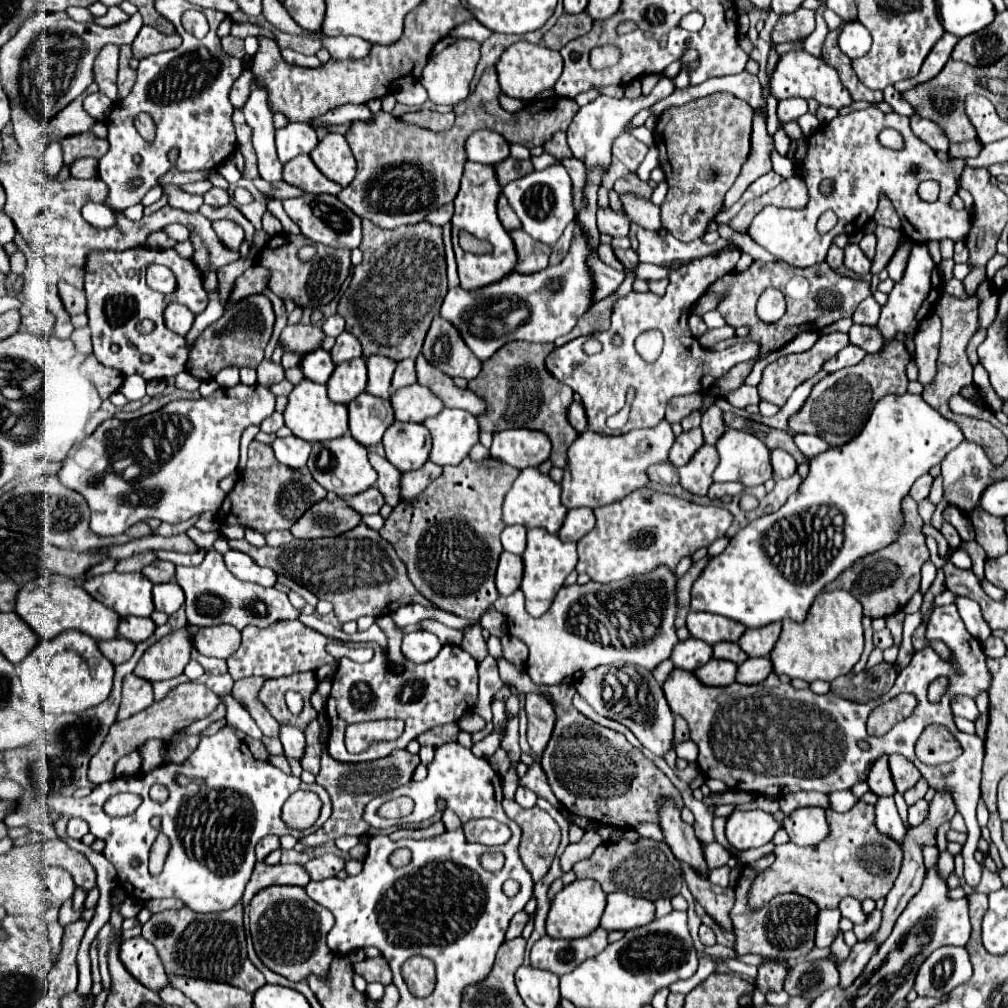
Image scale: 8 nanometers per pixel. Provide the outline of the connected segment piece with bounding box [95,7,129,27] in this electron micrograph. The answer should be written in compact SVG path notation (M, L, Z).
M111 7L111 9L107 11L107 15L105 15L105 17L97 17L95 21L97 21L99 25L113 27L113 25L121 25L121 21L127 21L127 19L129 19L129 15L127 15L127 13L123 13L119 7Z

